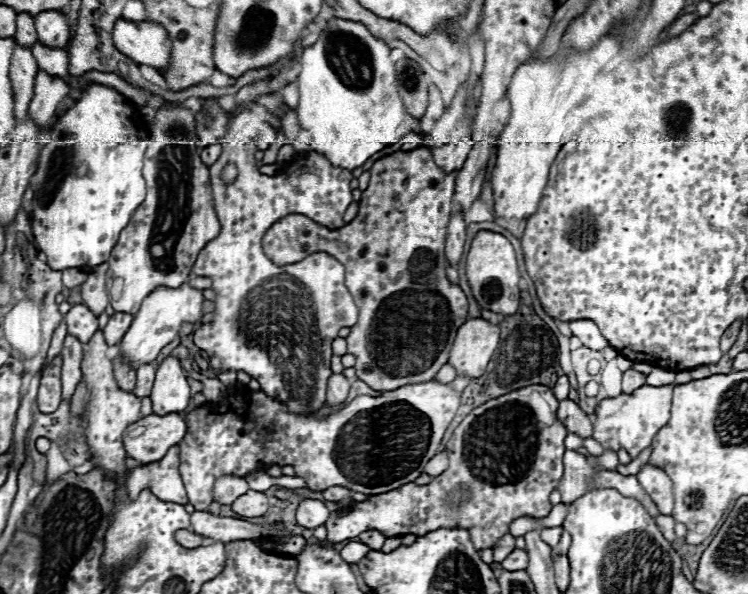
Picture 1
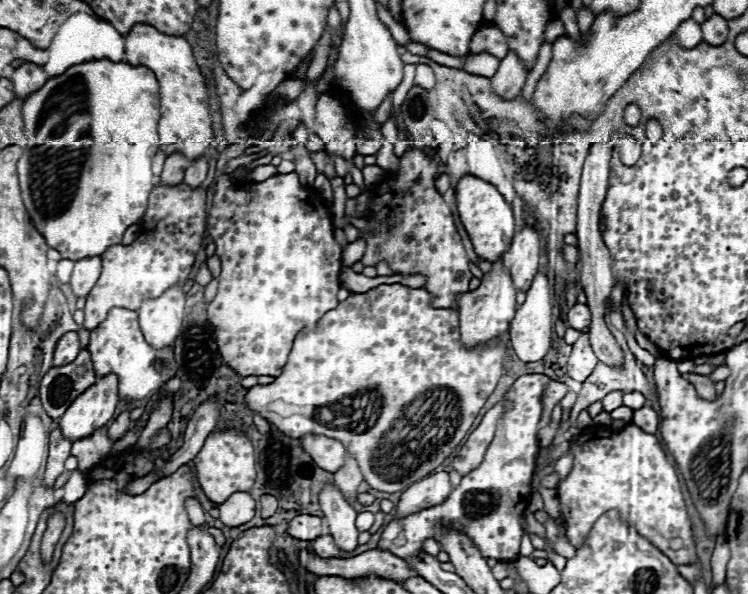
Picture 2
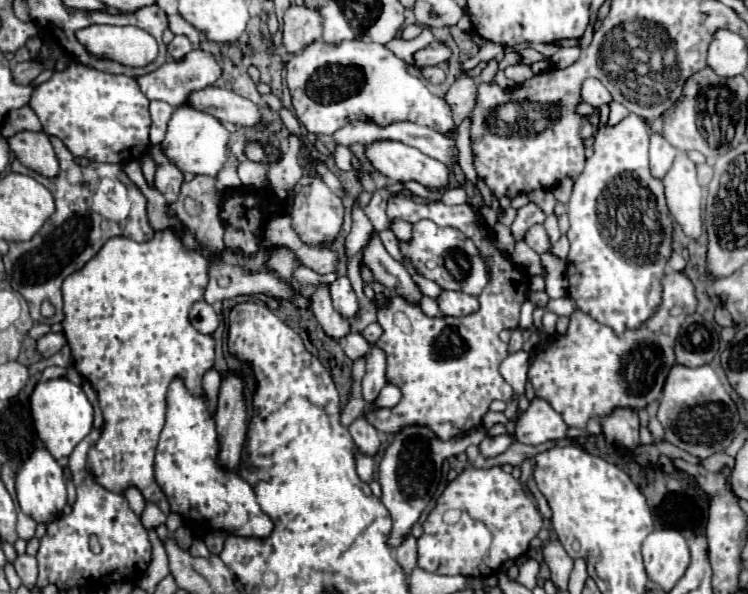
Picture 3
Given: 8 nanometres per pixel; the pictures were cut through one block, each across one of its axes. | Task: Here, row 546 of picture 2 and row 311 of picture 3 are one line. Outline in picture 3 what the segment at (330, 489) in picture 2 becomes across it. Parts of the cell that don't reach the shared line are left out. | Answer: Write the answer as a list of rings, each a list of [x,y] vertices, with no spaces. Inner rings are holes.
[[[338,276],[332,284],[330,284],[330,298],[332,298],[332,304],[334,308],[346,316],[346,318],[352,318],[356,312],[358,312],[358,298],[352,290],[352,284],[346,276]]]

